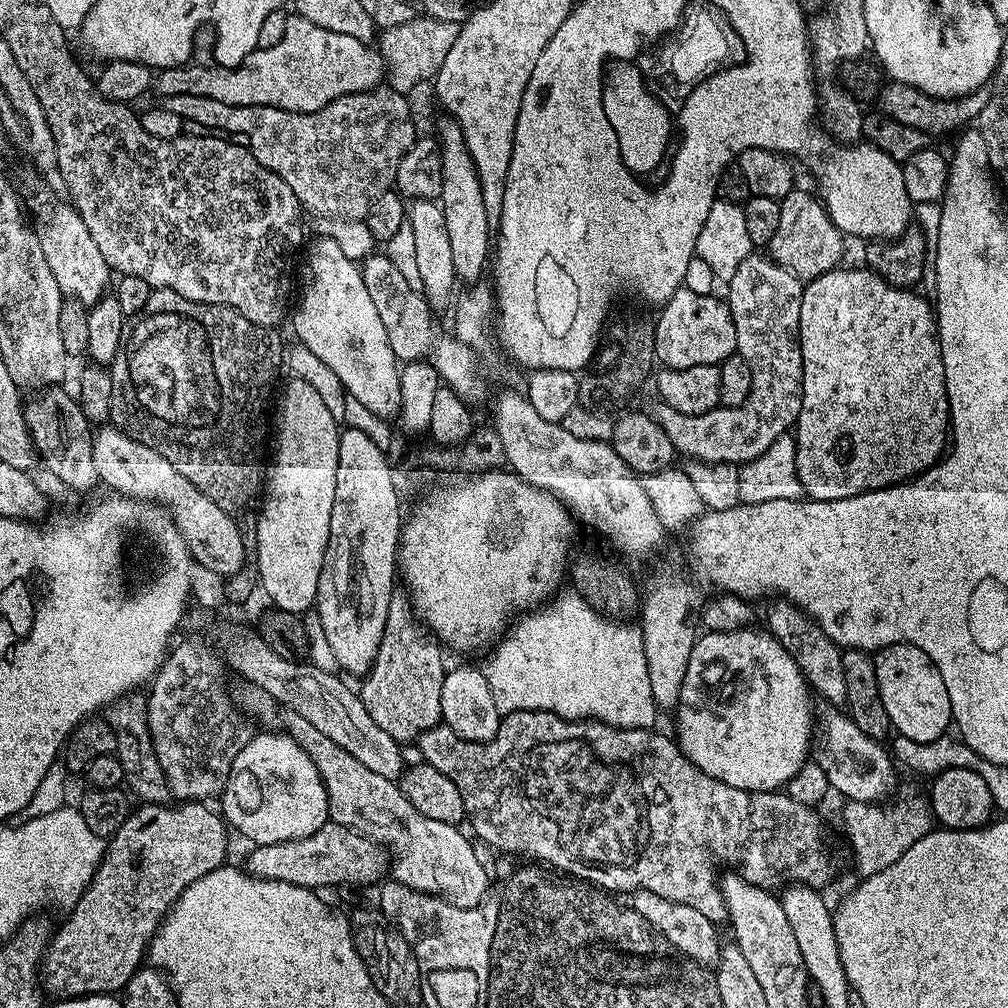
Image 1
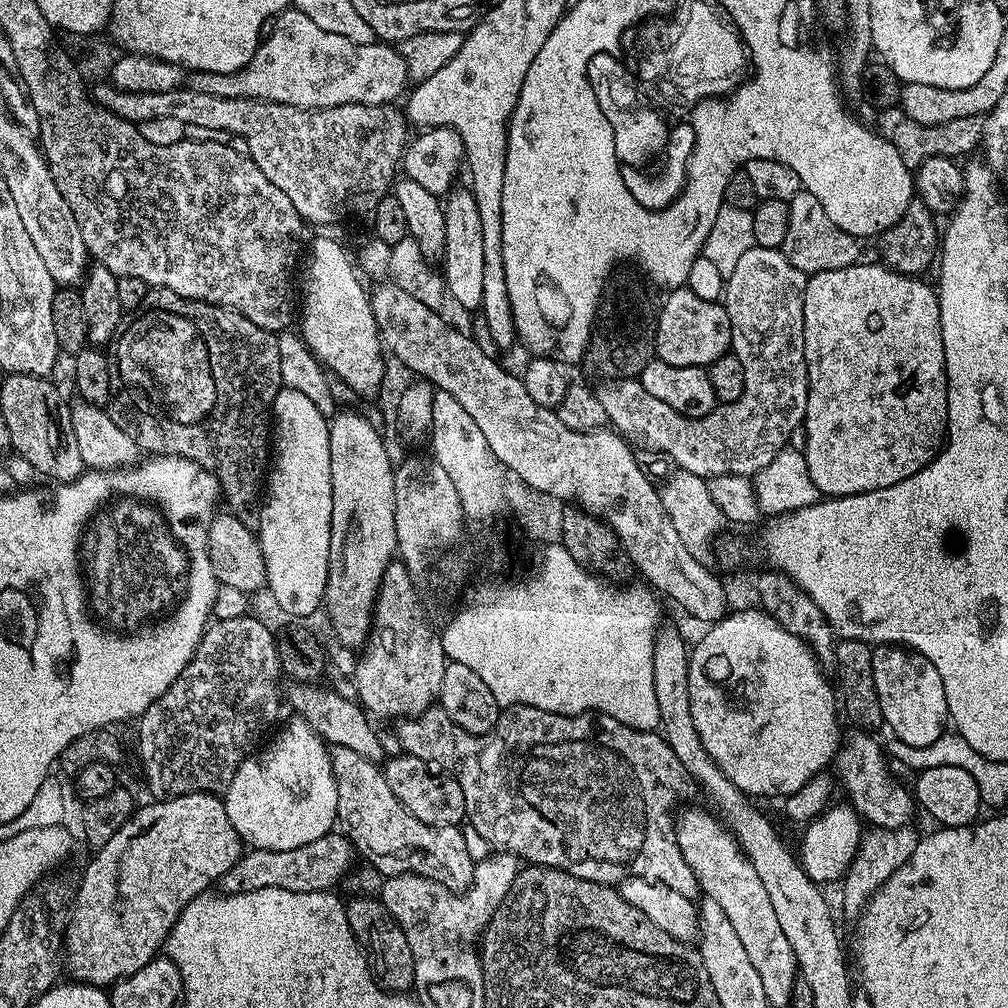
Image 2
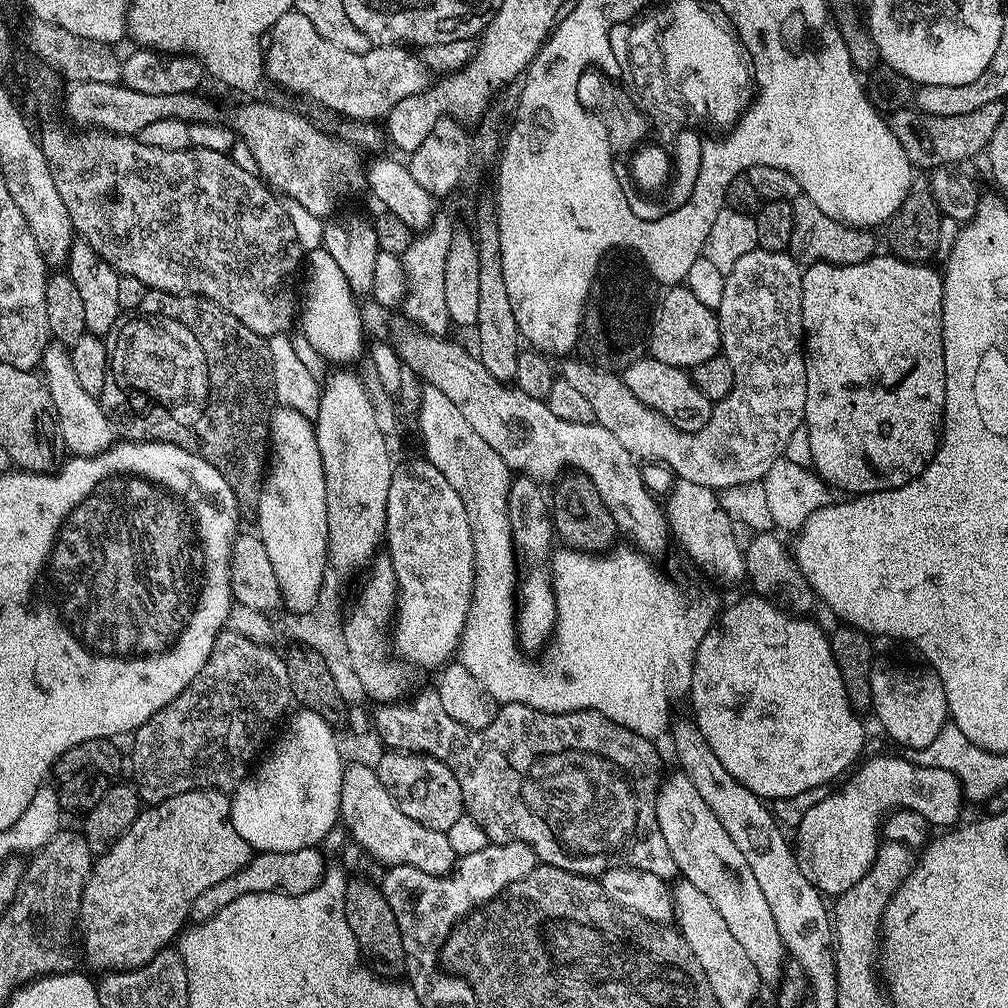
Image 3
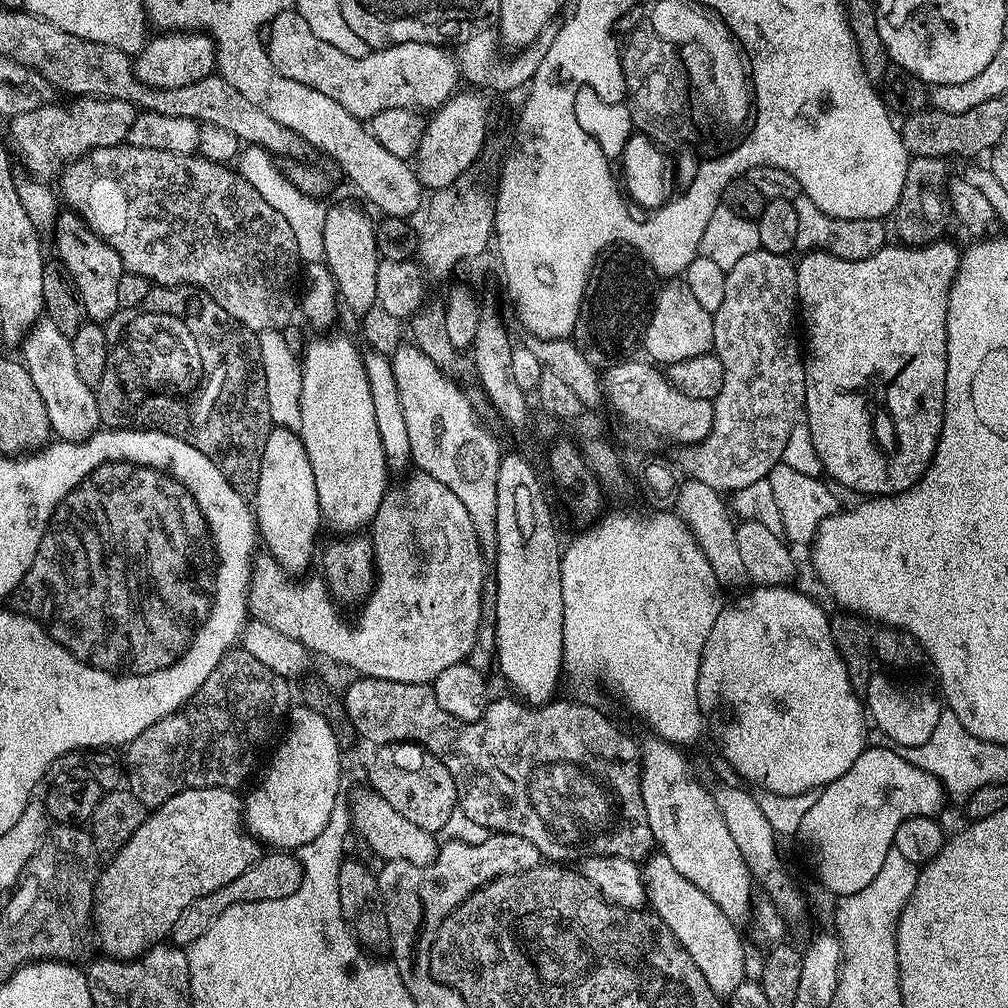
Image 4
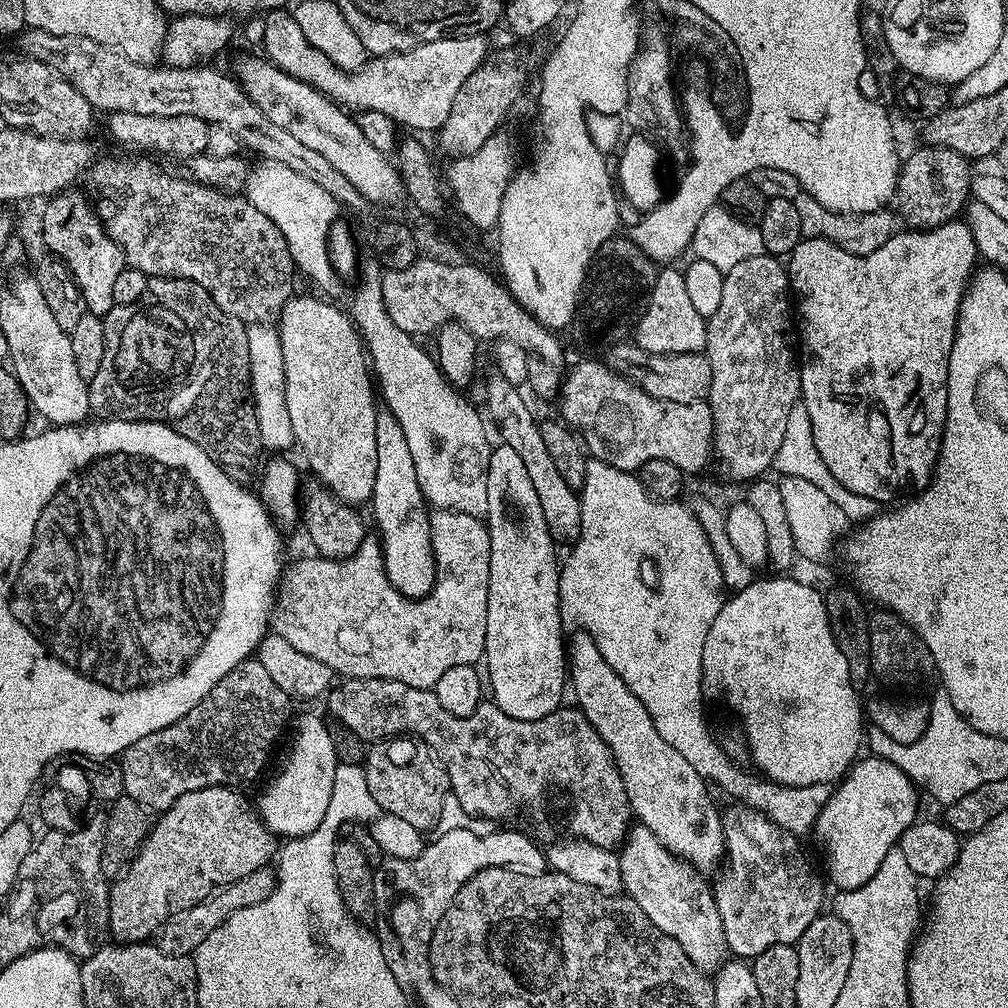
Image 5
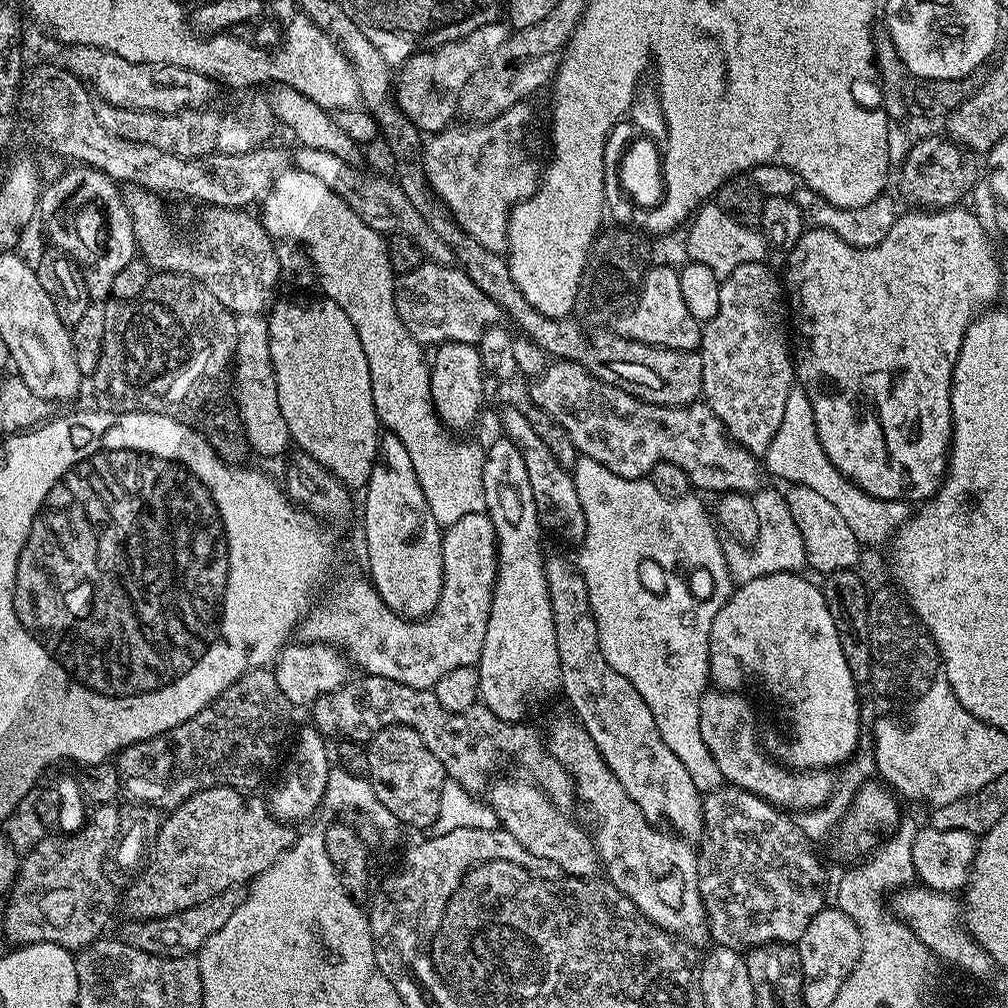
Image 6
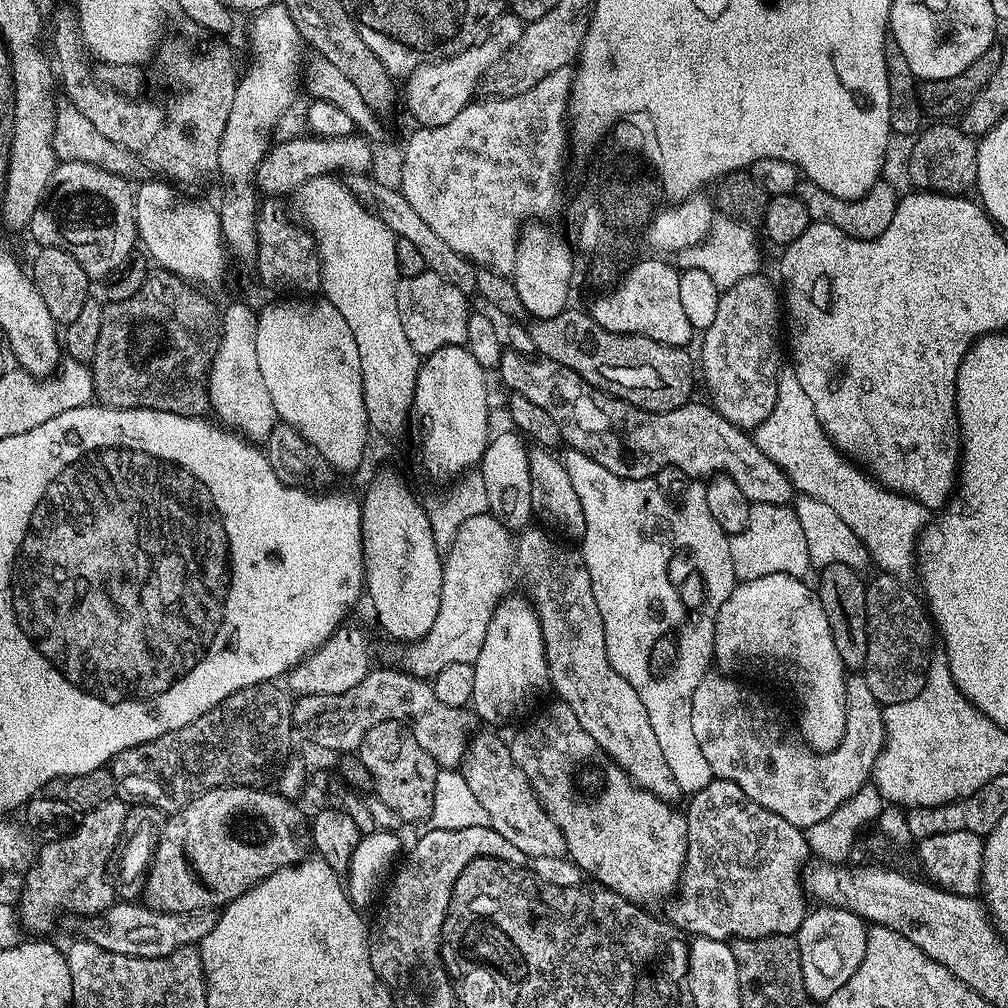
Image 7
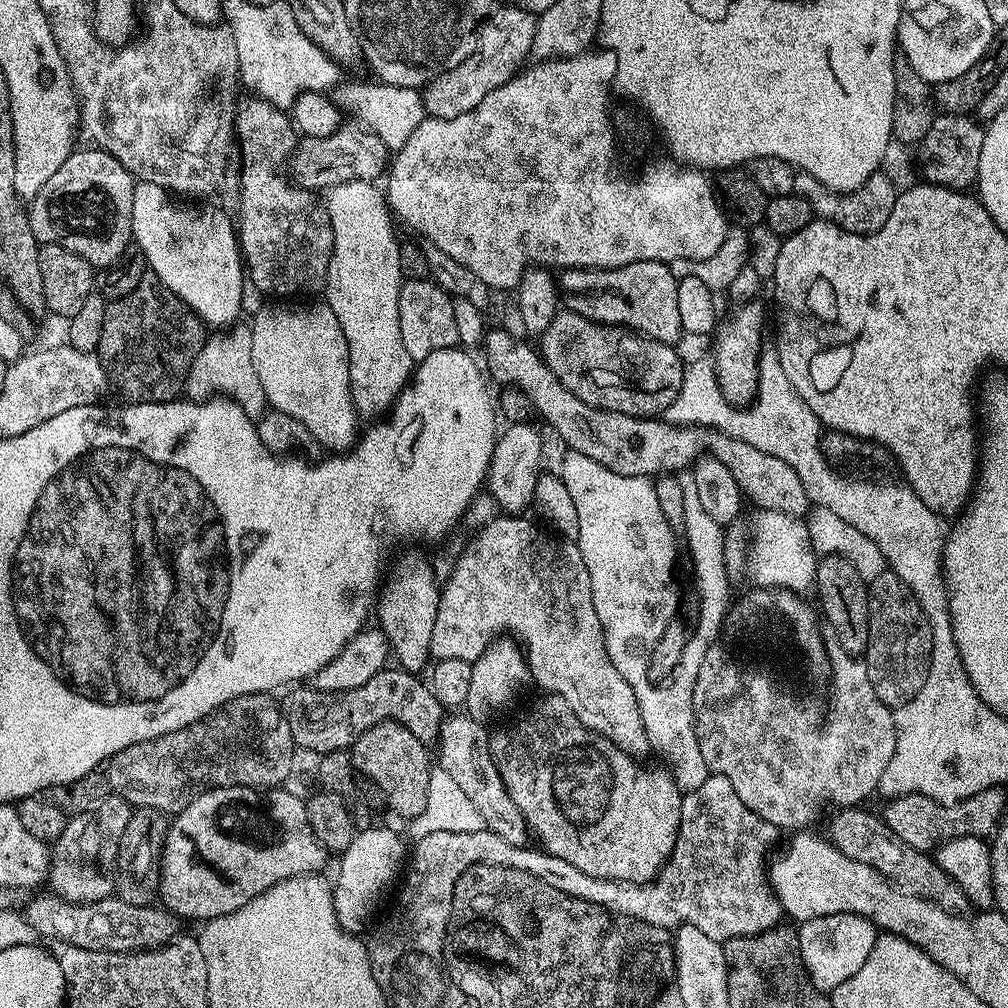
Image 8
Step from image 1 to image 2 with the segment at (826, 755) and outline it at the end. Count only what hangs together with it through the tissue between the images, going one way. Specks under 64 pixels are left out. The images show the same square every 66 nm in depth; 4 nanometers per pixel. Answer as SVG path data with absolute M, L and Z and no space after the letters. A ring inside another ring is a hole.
M854 732L844 747L836 753L832 763L836 768L839 785L845 788L850 799L849 803L863 821L870 821L873 827L898 829L907 827L916 811L916 801L913 793L900 786L893 778L888 768L886 758L879 744L866 732Z

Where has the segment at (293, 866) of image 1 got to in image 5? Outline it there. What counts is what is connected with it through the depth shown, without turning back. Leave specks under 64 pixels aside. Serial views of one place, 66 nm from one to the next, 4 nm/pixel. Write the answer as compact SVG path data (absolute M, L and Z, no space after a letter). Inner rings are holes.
M271 867L254 870L254 874L238 878L238 882L230 882L225 888L217 888L215 892L202 898L202 902L194 902L173 911L166 923L160 927L154 943L166 954L192 956L198 950L198 946L202 946L202 942L206 942L206 938L210 938L210 934L214 934L214 930L218 930L222 922L226 922L226 918L230 918L230 914L246 910L246 906L258 906L258 902L270 898L273 887L274 872Z

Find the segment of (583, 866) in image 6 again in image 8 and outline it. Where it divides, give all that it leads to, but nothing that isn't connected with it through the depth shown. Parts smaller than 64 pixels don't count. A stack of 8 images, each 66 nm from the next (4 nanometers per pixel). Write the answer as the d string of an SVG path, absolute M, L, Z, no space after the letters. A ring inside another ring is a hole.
M452 714L441 723L438 743L434 756L440 759L439 771L454 778L454 783L470 798L478 813L484 819L484 827L489 832L506 838L506 842L520 846L525 843L526 821L508 797L500 770L495 759L488 760L488 732L483 723L472 720L467 714Z

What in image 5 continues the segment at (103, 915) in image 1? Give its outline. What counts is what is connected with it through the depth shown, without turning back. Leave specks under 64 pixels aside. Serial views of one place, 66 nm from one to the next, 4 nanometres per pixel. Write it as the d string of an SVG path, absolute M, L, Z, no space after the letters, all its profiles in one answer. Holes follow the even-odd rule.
M232 786L194 790L193 792L182 794L166 811L159 813L157 820L160 821L153 828L151 825L150 831L145 835L138 851L131 857L130 863L116 877L114 883L108 889L108 930L113 941L126 944L138 944L147 941L159 933L160 927L166 923L174 910L194 902L202 902L202 898L206 898L212 892L215 892L217 888L225 888L230 882L238 882L238 878L246 878L246 874L254 874L254 870L269 867L270 861L268 859L271 856L273 859L278 852L277 837L265 826L264 821L260 818L259 811L254 807L253 801L251 804L240 792L243 791L237 790Z

